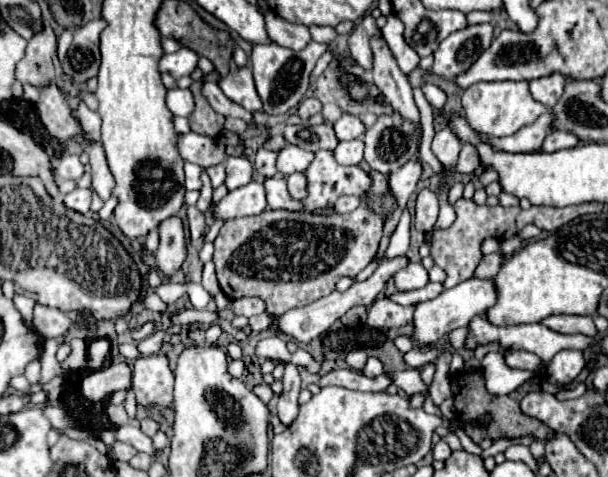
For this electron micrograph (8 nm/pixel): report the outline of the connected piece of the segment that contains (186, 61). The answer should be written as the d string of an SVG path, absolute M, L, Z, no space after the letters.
M179 48L173 54L163 54L159 60L159 70L169 72L173 78L189 76L197 66L199 56L189 48Z

